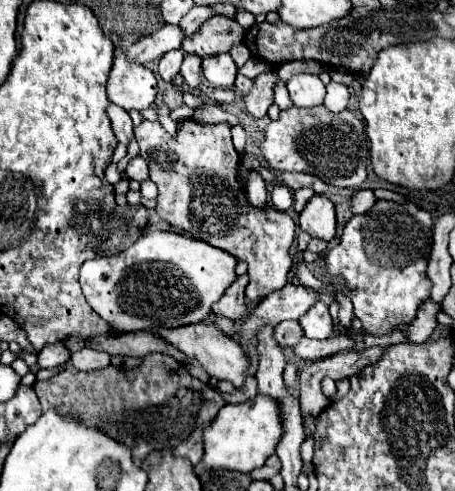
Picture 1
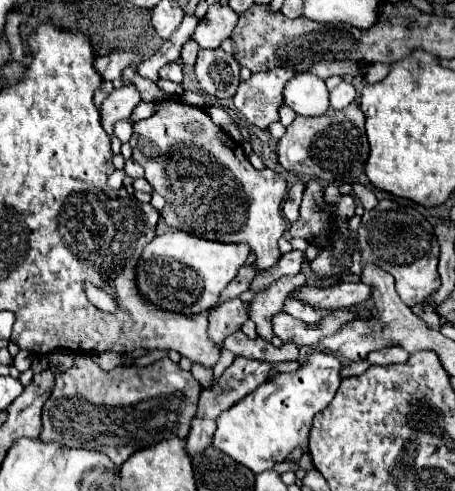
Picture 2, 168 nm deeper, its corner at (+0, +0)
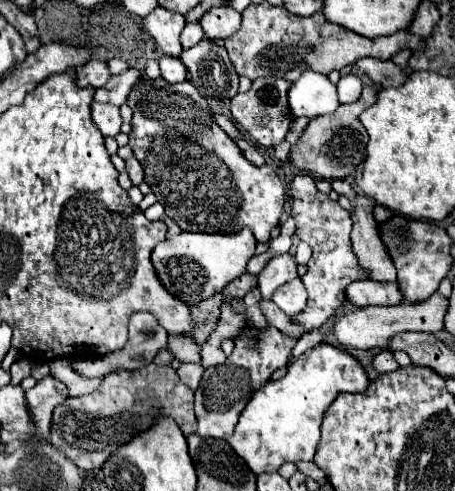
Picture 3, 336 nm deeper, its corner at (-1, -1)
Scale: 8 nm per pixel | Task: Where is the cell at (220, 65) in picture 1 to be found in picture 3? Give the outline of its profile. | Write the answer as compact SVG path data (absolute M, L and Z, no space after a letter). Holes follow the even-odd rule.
M201 39L195 47L183 49L179 59L191 75L191 83L199 87L201 95L219 101L229 101L237 93L239 77L227 57L225 47L209 39Z

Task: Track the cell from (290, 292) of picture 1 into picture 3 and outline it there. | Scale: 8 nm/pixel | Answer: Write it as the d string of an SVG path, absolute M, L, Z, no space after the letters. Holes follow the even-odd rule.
M373 279L355 281L347 287L347 301L355 307L367 305L399 305L403 303L403 295L399 291L399 283L379 283Z

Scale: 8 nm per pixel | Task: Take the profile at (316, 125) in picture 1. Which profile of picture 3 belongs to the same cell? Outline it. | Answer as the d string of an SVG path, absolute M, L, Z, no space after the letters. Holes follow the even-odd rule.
M365 87L361 99L357 99L351 105L341 105L335 113L315 117L309 127L303 131L299 143L291 149L291 163L305 173L313 173L321 179L345 179L355 173L357 165L365 159L365 147L367 147L367 133L363 131L363 125L359 121L359 115L363 109L373 105L377 101L377 87Z

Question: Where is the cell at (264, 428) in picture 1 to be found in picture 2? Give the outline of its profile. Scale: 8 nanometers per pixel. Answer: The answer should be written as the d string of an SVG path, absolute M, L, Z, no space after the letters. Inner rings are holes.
M320 350L312 352L300 370L274 376L236 402L230 410L222 412L218 416L218 430L212 446L234 458L238 464L250 468L254 474L284 462L296 446L306 448L314 414L334 398L340 386L340 368L342 364L334 354Z

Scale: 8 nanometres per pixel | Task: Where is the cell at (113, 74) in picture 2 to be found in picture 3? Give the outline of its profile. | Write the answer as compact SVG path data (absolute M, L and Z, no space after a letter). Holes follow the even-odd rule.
M91 59L89 63L85 63L83 67L79 67L75 71L75 83L81 89L89 87L89 85L95 87L95 89L99 89L99 87L103 87L107 83L109 77L111 77L111 73L109 73L107 63L99 61L99 59Z

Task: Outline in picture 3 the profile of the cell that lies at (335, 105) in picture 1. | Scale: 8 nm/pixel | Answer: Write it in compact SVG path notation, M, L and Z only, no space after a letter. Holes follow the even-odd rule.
M345 75L339 79L337 83L337 91L339 91L339 99L341 103L353 103L355 99L359 99L361 91L363 91L363 83L357 75Z

